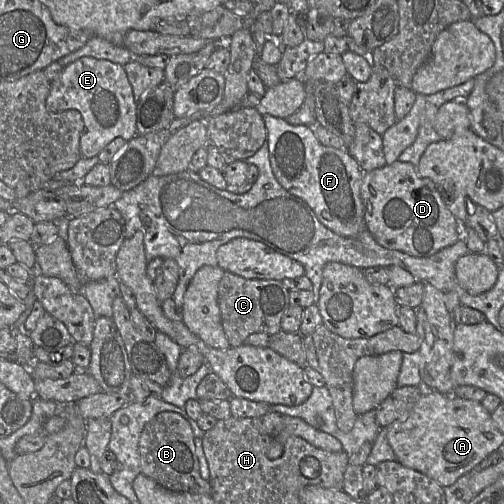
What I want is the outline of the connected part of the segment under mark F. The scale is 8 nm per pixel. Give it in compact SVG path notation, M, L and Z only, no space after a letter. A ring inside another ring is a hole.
M262 115L267 129L269 161L277 181L291 194L303 199L316 214L318 220L334 233L343 237L354 237L364 229L364 205L360 197L360 186L364 171L346 149L322 145L314 134L314 127L292 125L283 118Z

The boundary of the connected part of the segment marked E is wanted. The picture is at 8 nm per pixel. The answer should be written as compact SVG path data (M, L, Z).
M85 56L63 67L51 81L46 108L50 113L74 109L81 114L84 124L80 136L82 158L97 156L117 137L129 141L137 135L136 103L131 84L124 67L109 60Z

